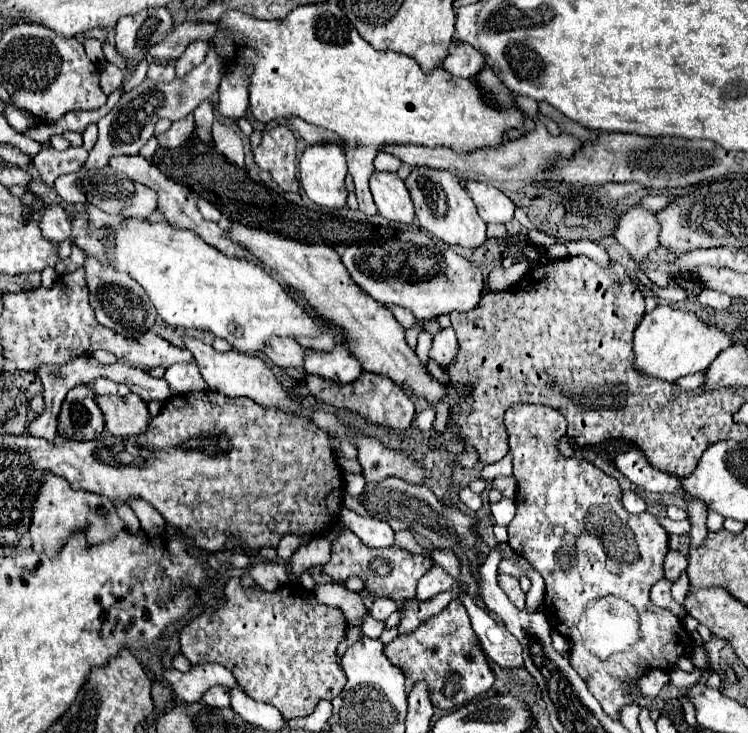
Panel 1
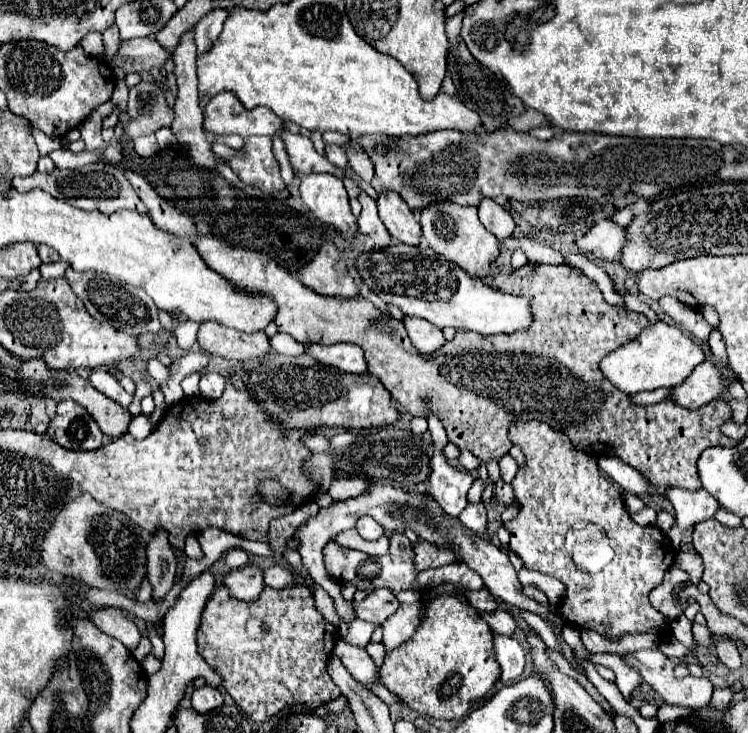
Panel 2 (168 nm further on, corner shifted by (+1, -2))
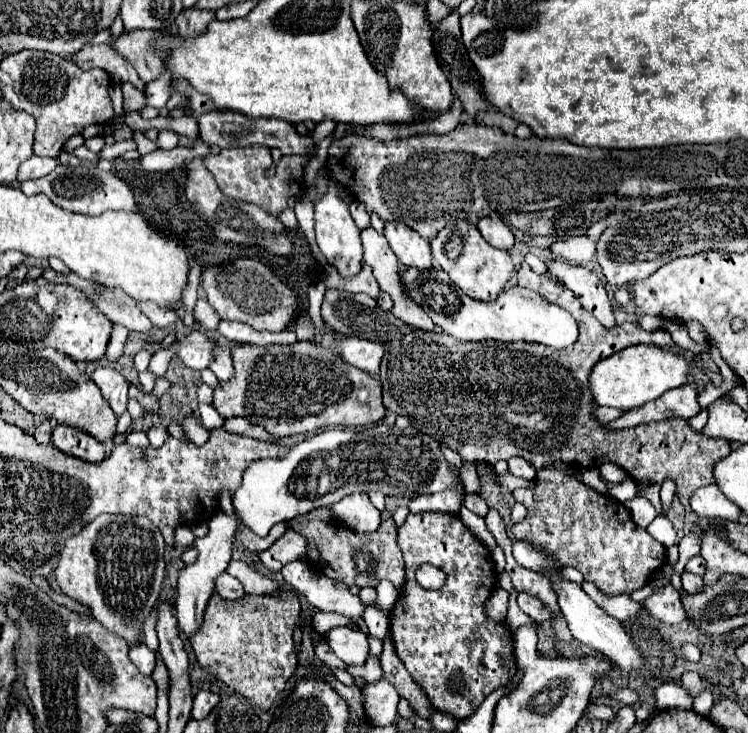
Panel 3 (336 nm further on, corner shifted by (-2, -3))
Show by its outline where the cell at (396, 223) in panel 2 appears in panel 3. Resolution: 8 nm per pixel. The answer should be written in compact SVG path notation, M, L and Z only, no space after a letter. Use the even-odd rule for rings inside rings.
M387 223L385 225L385 239L389 247L397 255L403 267L415 267L417 271L431 271L433 269L433 255L431 245L427 239L421 239L415 231L409 231L405 223Z

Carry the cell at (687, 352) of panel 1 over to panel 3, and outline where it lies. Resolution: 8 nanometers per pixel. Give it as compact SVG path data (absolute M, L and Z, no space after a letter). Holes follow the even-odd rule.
M633 345L611 357L601 359L591 369L589 389L595 405L629 411L661 397L669 389L681 387L687 381L687 375L689 363L677 351L661 349L655 345Z

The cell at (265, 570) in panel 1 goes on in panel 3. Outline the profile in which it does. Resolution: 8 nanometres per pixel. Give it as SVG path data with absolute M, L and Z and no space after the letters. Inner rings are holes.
M223 573L217 577L215 581L215 593L221 595L221 599L227 599L227 601L233 601L233 599L241 599L245 595L241 583L231 577L229 573Z

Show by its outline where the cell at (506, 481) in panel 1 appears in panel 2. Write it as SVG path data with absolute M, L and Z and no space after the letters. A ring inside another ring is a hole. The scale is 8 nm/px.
M506 454L506 456L500 460L500 474L502 474L502 480L510 484L510 482L514 480L514 476L516 476L516 470L518 470L518 466L516 466L514 458Z

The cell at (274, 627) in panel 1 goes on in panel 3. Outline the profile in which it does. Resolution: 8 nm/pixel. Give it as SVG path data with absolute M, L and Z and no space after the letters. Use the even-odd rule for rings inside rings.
M281 591L279 597L245 595L245 599L235 599L235 601L225 601L217 593L213 593L205 607L203 623L199 631L189 637L189 641L197 657L197 663L203 669L213 673L219 681L223 681L227 687L231 687L239 695L247 697L255 707L269 709L271 703L277 699L277 695L283 691L285 681L297 669L297 653L293 651L293 639L291 639L297 623L301 625L301 605L293 593Z

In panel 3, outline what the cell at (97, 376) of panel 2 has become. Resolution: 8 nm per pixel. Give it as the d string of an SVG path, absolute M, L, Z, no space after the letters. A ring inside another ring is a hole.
M97 367L91 375L95 385L101 389L103 399L109 403L115 415L123 415L127 411L127 381L113 367Z

